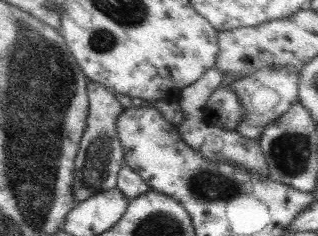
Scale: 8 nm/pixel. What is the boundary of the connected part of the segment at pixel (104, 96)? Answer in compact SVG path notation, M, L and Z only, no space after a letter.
M88 81L86 89L89 99L86 127L74 160L76 175L73 197L77 203L103 192L116 190L117 176L124 165L123 149L116 131L116 122L124 107L114 97L114 93L102 84Z

